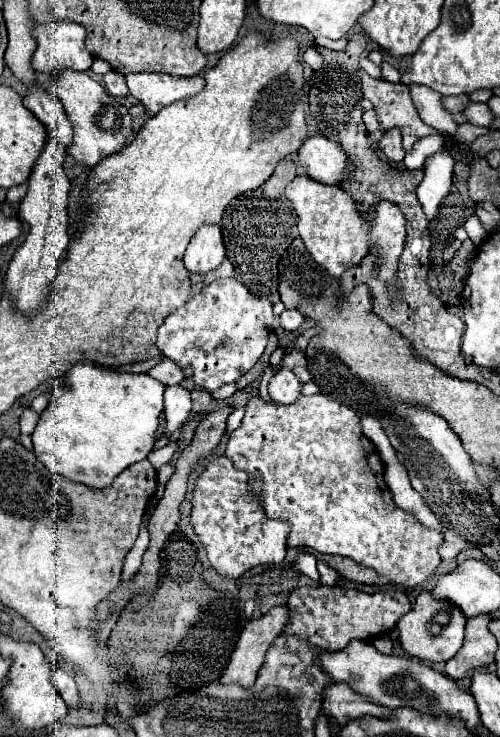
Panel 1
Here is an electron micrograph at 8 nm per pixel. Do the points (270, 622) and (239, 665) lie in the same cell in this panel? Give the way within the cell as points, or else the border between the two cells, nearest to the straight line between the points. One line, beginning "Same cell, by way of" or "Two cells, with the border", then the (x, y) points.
Same cell, by way of (255, 645)

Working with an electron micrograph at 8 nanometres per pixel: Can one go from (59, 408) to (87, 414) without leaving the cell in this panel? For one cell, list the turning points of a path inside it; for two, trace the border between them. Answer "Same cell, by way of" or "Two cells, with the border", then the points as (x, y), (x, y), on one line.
Same cell, by way of (74, 405)

